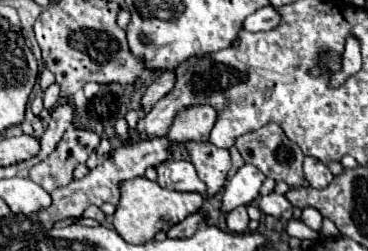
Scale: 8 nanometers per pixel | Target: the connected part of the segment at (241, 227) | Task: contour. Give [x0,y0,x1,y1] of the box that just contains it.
[226,205,248,233]

